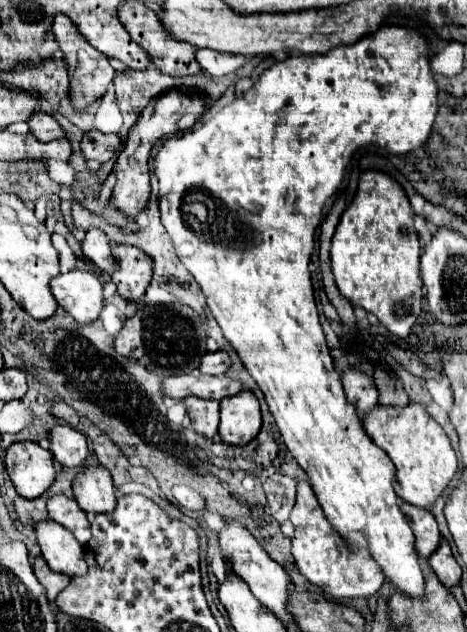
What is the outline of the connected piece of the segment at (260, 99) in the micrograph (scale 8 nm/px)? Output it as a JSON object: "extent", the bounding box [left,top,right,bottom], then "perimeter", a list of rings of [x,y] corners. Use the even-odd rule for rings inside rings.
{"extent":[154,25,438,599],"perimeter":[[[382,25],[376,33],[364,37],[362,41],[354,43],[354,45],[338,45],[334,49],[330,49],[324,55],[302,55],[302,53],[292,53],[288,55],[284,61],[274,63],[272,67],[268,67],[258,81],[254,83],[254,87],[240,99],[234,99],[232,103],[228,103],[222,111],[218,111],[210,121],[206,121],[202,127],[194,129],[194,131],[186,131],[180,135],[174,135],[170,139],[166,139],[156,157],[154,157],[154,169],[158,175],[158,183],[160,183],[160,213],[162,213],[162,223],[168,231],[168,235],[174,241],[176,253],[180,257],[180,261],[186,265],[186,269],[192,273],[192,277],[196,279],[196,283],[200,285],[208,307],[214,315],[214,319],[218,321],[226,341],[234,347],[234,351],[238,353],[238,357],[242,359],[246,371],[252,375],[252,379],[258,383],[258,387],[262,389],[266,403],[276,419],[276,425],[280,429],[280,435],[288,447],[288,451],[294,455],[294,459],[298,461],[298,465],[306,471],[310,485],[316,493],[316,499],[320,503],[320,507],[324,509],[326,519],[330,521],[330,525],[342,535],[342,539],[348,543],[348,547],[352,551],[368,551],[372,555],[372,559],[380,565],[380,571],[386,579],[386,583],[394,589],[400,591],[412,599],[422,599],[424,597],[424,585],[426,585],[426,577],[420,569],[418,563],[418,553],[416,553],[416,537],[406,521],[406,517],[402,515],[402,511],[398,509],[398,497],[392,489],[392,481],[396,479],[396,469],[390,461],[390,457],[386,453],[382,453],[374,441],[366,435],[366,431],[362,429],[362,423],[356,417],[356,411],[352,405],[348,405],[346,397],[344,397],[344,389],[342,389],[342,381],[338,371],[334,371],[334,363],[328,351],[328,345],[324,341],[324,333],[318,321],[318,309],[316,309],[316,301],[314,301],[314,289],[312,289],[312,281],[310,281],[310,271],[308,271],[308,263],[310,263],[310,255],[314,251],[314,235],[318,225],[324,219],[324,205],[326,201],[338,191],[338,187],[344,181],[344,173],[346,173],[346,165],[350,163],[352,155],[366,145],[374,145],[380,149],[386,149],[390,155],[408,155],[420,147],[426,145],[426,141],[430,139],[432,127],[434,127],[434,119],[438,115],[438,83],[436,83],[436,75],[430,69],[430,39],[420,31],[420,29],[412,29],[412,27],[404,27],[404,25]],[[192,203],[202,203],[208,209],[208,215],[204,219],[204,223],[200,219],[196,219],[190,211],[188,205]]]}

